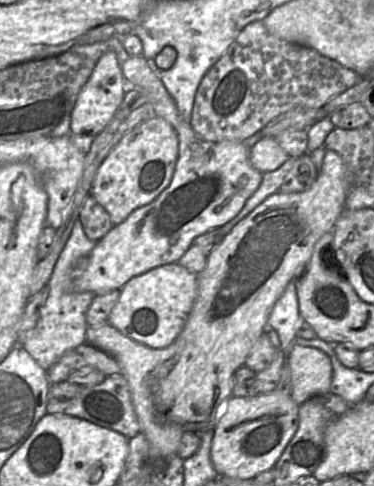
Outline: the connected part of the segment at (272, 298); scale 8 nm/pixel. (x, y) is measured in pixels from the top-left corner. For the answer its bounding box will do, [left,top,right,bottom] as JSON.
[86,150,351,460]

